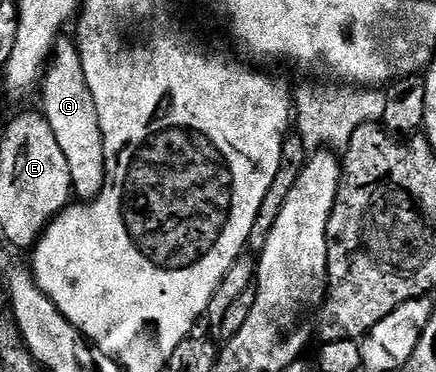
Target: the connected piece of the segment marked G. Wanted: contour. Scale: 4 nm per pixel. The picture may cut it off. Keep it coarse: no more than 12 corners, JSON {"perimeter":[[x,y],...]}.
{"perimeter":[[75,39],[57,40],[42,114],[81,201],[102,190],[106,150]]}

